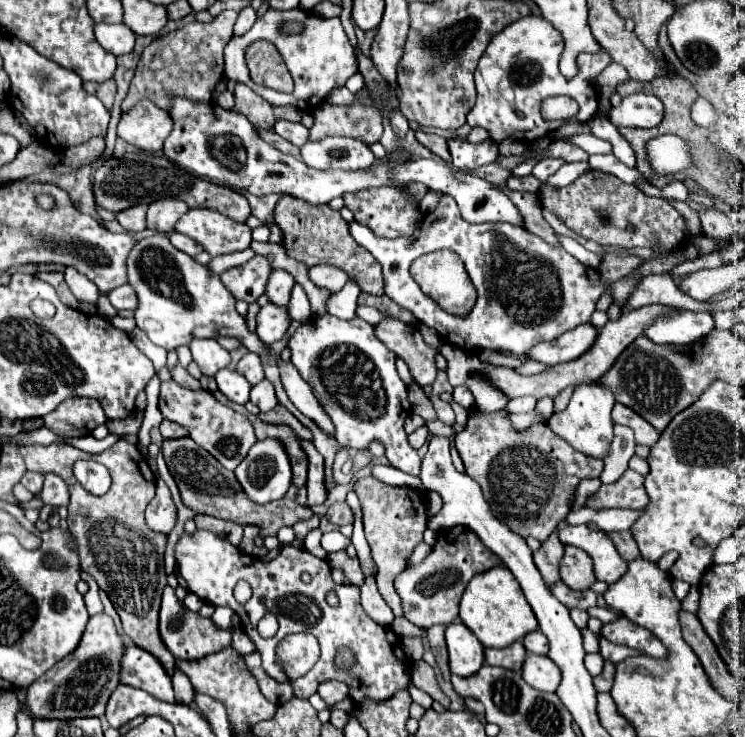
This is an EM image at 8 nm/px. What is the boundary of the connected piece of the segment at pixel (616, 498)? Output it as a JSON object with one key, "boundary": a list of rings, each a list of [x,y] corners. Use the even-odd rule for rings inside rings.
{"boundary":[[[626,469],[626,473],[610,485],[602,485],[600,491],[588,499],[588,507],[628,507],[628,509],[644,509],[650,503],[648,493],[644,489],[644,477]]]}

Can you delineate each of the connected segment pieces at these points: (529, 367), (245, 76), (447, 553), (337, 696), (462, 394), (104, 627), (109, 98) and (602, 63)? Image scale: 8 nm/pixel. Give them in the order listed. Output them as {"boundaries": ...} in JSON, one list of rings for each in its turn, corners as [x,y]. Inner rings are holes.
{"boundaries":[[[[526,361],[520,369],[516,369],[518,373],[522,373],[522,375],[532,375],[532,373],[540,373],[540,371],[548,371],[550,369],[550,365],[542,365],[542,363],[538,363],[538,361]]],[[[292,9],[292,11],[266,11],[262,19],[258,19],[254,23],[254,27],[240,37],[232,37],[226,45],[224,51],[224,75],[232,81],[242,81],[244,85],[248,85],[250,89],[254,89],[260,97],[264,97],[268,103],[272,105],[304,105],[304,107],[318,107],[326,95],[336,89],[336,87],[344,87],[346,79],[352,77],[358,71],[358,59],[354,55],[354,49],[350,45],[350,39],[340,23],[338,17],[334,19],[320,19],[308,11],[300,11],[300,9]],[[286,23],[300,23],[302,31],[300,33],[284,33],[282,27]],[[256,39],[268,39],[272,41],[280,55],[284,57],[286,67],[290,69],[292,77],[294,77],[294,91],[290,95],[286,93],[274,93],[274,89],[262,89],[262,85],[254,85],[254,81],[250,81],[250,71],[246,69],[246,59],[244,59],[244,51],[246,45],[254,43]],[[308,77],[310,77],[310,93],[308,93]]],[[[462,525],[440,529],[436,533],[436,545],[432,547],[430,555],[420,565],[404,569],[394,581],[396,593],[402,599],[404,617],[422,629],[428,629],[436,623],[452,623],[458,617],[458,603],[468,581],[476,573],[496,565],[500,565],[498,557],[494,557],[494,553],[482,545],[480,537],[472,529]]],[[[324,681],[320,687],[318,687],[318,693],[320,697],[328,703],[328,705],[334,705],[338,703],[340,699],[348,697],[348,685],[344,685],[342,681]]],[[[466,385],[454,389],[454,401],[456,401],[458,405],[462,405],[464,409],[474,407],[474,397],[472,397],[472,393],[470,393],[470,389],[468,389]]],[[[106,613],[92,615],[86,631],[74,649],[66,655],[50,673],[44,673],[34,685],[28,687],[24,709],[32,719],[76,719],[76,717],[100,717],[108,703],[110,693],[118,687],[118,669],[122,657],[122,639],[114,627],[112,617]]],[[[108,79],[108,81],[104,81],[104,83],[90,83],[90,81],[86,81],[86,83],[84,83],[84,89],[86,89],[90,95],[98,97],[108,109],[112,109],[114,95],[116,95],[116,83],[114,83],[112,79]]],[[[528,15],[518,19],[516,23],[510,23],[506,29],[502,29],[490,41],[490,45],[486,47],[476,67],[478,99],[474,109],[468,113],[468,125],[486,129],[490,139],[496,143],[504,139],[532,143],[566,123],[564,119],[546,121],[542,117],[542,111],[540,111],[542,101],[556,95],[568,95],[580,105],[580,111],[574,115],[572,121],[584,123],[592,119],[598,107],[594,79],[612,61],[612,57],[608,53],[602,53],[602,55],[580,53],[578,75],[566,81],[558,71],[560,53],[562,53],[562,37],[544,17]]]]}

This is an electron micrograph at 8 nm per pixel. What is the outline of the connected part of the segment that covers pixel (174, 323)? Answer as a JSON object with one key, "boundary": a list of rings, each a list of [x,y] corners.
{"boundary":[[[156,233],[136,241],[128,259],[128,283],[134,287],[138,297],[138,307],[134,311],[136,327],[142,329],[148,339],[174,351],[180,345],[188,345],[192,339],[210,337],[218,339],[222,335],[236,335],[248,351],[262,355],[264,345],[256,333],[248,333],[246,321],[234,309],[234,295],[222,285],[216,273],[210,273],[206,265],[200,265],[190,255],[174,249],[168,237]]]}

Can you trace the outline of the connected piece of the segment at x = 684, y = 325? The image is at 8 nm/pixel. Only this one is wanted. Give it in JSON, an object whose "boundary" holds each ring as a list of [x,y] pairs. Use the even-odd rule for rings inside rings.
{"boundary":[[[678,309],[672,317],[658,317],[654,325],[648,327],[646,337],[654,343],[668,345],[688,345],[706,337],[714,329],[714,319],[706,311],[686,311]]]}

